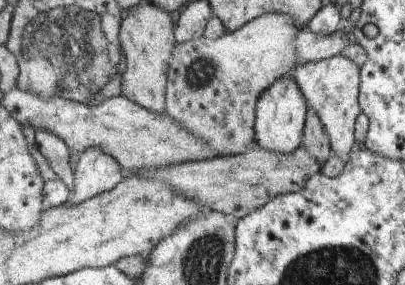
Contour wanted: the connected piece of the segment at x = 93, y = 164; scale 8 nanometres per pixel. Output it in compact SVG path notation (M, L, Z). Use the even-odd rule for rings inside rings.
M89 148L79 155L74 169L71 199L65 204L80 204L111 191L124 180L124 167L104 149Z

